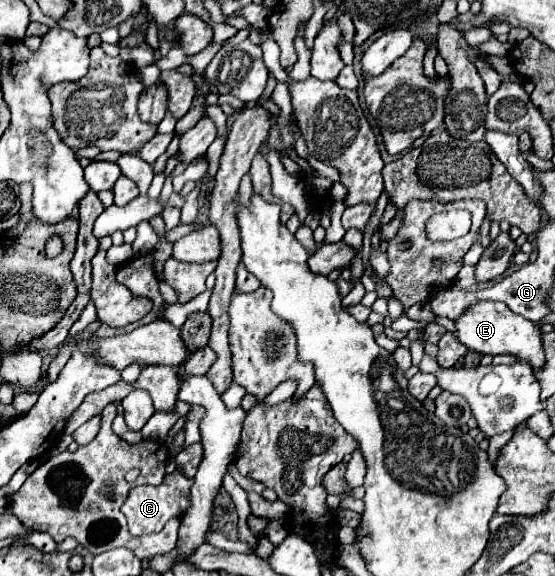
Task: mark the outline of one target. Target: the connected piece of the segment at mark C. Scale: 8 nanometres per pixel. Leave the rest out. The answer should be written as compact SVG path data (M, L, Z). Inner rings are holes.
M177 467L173 473L165 475L163 483L157 485L157 487L151 487L151 485L133 487L129 491L127 501L121 507L123 515L127 517L129 533L133 537L143 537L143 535L159 533L159 529L163 529L163 525L169 519L181 519L181 517L185 517L185 513L189 509L189 501L191 501L191 485L193 485L193 479L185 477L185 473Z

